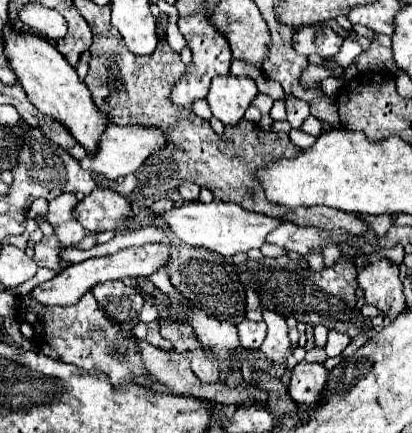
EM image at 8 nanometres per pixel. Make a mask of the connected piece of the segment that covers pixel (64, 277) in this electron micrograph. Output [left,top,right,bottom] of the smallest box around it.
[31,243,169,305]

